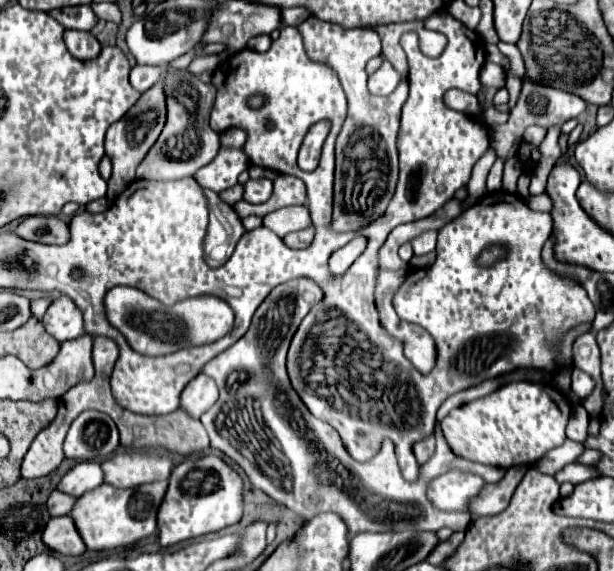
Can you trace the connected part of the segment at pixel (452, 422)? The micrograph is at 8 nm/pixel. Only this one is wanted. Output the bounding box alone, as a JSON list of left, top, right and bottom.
[440,381,572,469]

